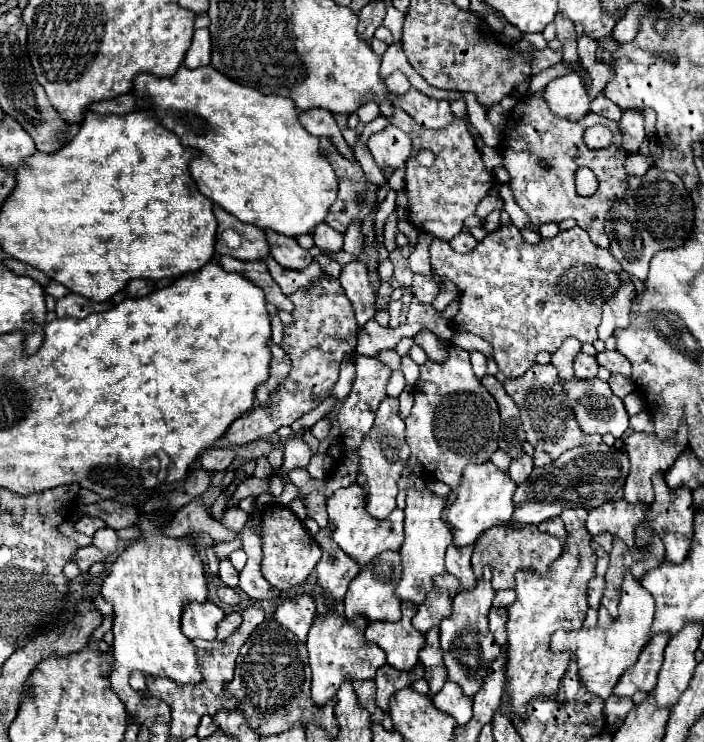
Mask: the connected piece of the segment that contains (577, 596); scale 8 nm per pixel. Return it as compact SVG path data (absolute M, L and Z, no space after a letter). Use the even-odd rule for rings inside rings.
M566 509L562 515L566 523L568 539L566 551L562 557L552 563L548 575L538 575L534 571L518 571L516 573L516 601L508 605L508 643L504 645L506 651L506 685L500 703L500 711L510 719L526 717L526 705L536 697L554 699L560 681L568 669L568 655L552 655L548 651L550 637L558 629L580 629L582 621L586 619L588 611L588 581L594 577L596 555L590 547L590 533L586 531L584 523L588 511Z

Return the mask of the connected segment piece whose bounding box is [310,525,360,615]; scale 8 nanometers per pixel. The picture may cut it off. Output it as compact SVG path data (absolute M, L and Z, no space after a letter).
M330 525L316 535L318 545L322 547L322 559L316 565L316 579L312 597L316 603L316 613L326 615L336 607L340 599L344 599L350 581L358 575L360 567L352 561L340 547L330 539Z

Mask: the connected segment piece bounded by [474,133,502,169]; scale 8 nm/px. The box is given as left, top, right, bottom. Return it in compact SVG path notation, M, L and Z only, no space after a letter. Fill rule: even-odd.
M474 133L474 139L476 139L476 147L478 147L480 153L482 153L484 165L486 165L488 169L500 167L500 165L502 165L502 155L500 155L500 151L498 151L498 149L492 149L492 147L488 147L488 145L484 145L482 139L478 137L478 133Z

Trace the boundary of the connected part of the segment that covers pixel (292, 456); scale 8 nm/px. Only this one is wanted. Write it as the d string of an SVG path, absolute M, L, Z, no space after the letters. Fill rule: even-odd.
M288 439L284 445L286 453L284 453L284 473L292 471L292 469L300 469L300 467L308 467L308 461L312 457L310 449L306 447L306 443L302 439Z

